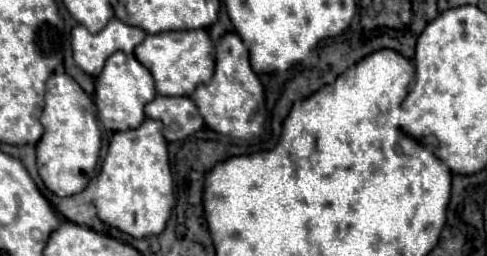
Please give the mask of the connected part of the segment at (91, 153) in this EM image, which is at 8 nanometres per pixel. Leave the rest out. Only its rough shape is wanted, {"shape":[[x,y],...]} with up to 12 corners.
{"shape":[[71,76],[45,86],[37,144],[43,184],[79,194],[95,176],[101,132]]}

